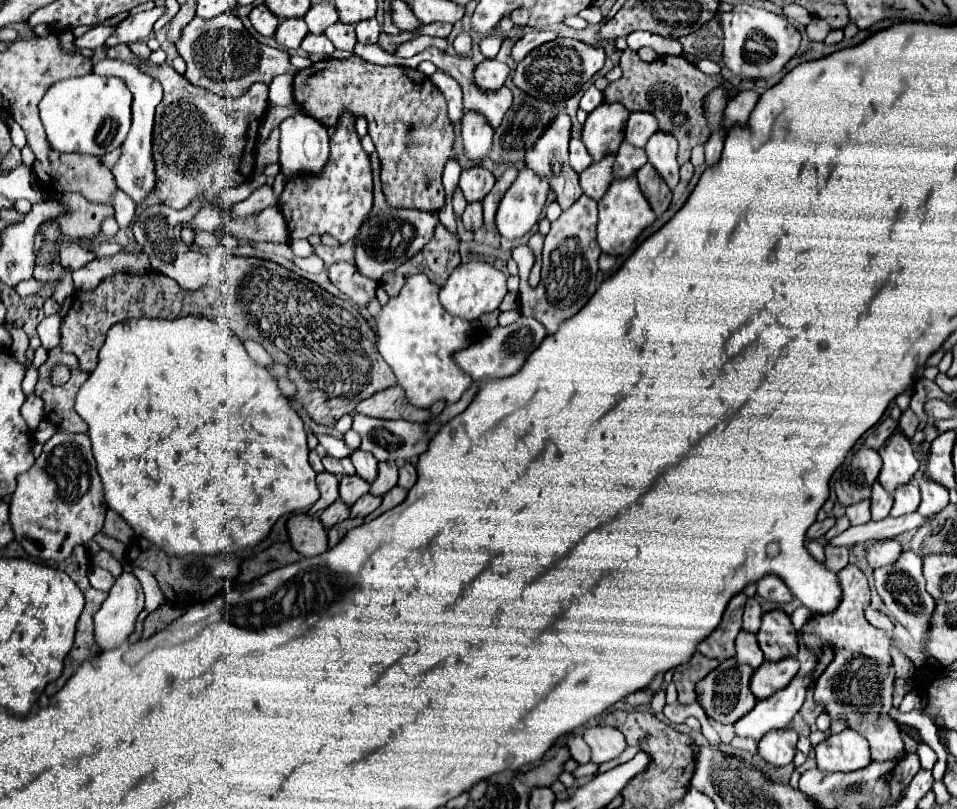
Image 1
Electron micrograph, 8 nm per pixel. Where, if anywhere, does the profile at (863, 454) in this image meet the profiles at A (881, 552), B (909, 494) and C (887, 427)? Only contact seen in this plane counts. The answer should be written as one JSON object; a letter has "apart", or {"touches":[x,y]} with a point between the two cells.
{"A":"apart","B":"apart","C":{"touches":[871,448]}}

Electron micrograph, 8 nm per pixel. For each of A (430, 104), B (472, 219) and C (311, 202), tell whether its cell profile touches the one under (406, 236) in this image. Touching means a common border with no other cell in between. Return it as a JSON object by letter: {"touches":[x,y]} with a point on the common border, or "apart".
{"A":{"touches":[414,208]},"B":"apart","C":{"touches":[360,227]}}

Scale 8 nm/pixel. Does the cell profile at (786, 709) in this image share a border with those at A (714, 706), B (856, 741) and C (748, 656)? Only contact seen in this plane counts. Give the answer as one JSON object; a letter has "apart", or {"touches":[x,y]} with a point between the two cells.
{"A":{"touches":[746,713]},"B":"apart","C":"apart"}

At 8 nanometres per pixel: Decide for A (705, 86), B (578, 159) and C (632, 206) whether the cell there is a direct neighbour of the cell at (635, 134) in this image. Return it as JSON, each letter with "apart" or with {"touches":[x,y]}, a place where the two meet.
{"A":{"touches":[648,112]},"B":"apart","C":"apart"}

